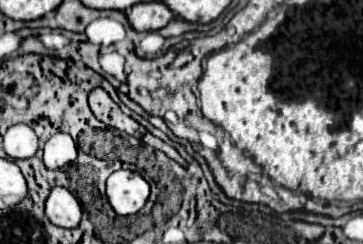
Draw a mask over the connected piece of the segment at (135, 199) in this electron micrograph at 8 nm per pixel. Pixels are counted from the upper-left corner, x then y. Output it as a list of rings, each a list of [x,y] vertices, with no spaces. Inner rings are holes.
[[[116,170],[106,180],[106,196],[118,216],[130,216],[146,204],[150,186],[138,172]]]

